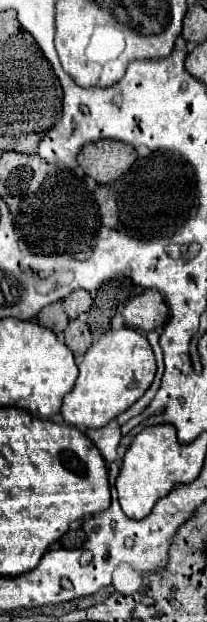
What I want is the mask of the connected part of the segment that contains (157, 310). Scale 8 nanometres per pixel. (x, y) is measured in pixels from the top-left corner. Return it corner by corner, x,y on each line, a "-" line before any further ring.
147,289
141,295
131,297
125,303
121,315
123,315
127,327
149,333
149,331
165,325
165,321
169,317
169,309
157,289

